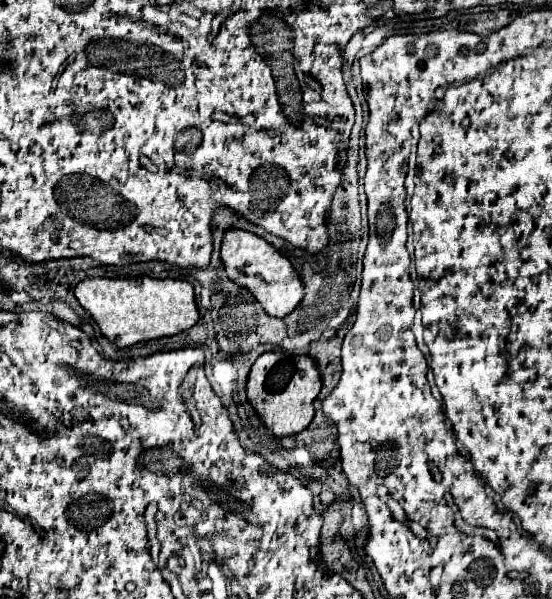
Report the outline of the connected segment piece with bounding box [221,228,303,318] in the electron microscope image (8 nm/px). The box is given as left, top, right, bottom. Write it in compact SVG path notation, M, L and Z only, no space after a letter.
M237 228L225 230L223 242L221 242L221 262L229 280L247 288L269 316L285 318L301 302L301 296L303 296L301 280L297 280L297 274L293 272L289 258L285 258L285 254L275 250L259 236Z

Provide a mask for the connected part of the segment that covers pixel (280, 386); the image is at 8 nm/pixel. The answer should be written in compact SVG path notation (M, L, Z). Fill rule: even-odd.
M265 352L253 364L245 390L247 400L261 418L263 428L267 428L277 438L295 436L313 420L313 400L321 390L321 376L309 356Z

